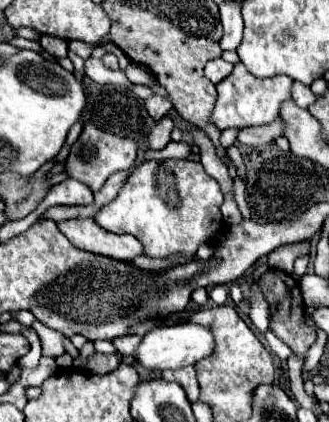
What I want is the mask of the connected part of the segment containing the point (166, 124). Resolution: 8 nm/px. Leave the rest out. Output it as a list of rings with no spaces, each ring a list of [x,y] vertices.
[[[164,117],[158,121],[158,125],[152,129],[148,137],[148,147],[150,149],[164,149],[170,143],[170,133],[174,129],[174,121],[170,117]]]

